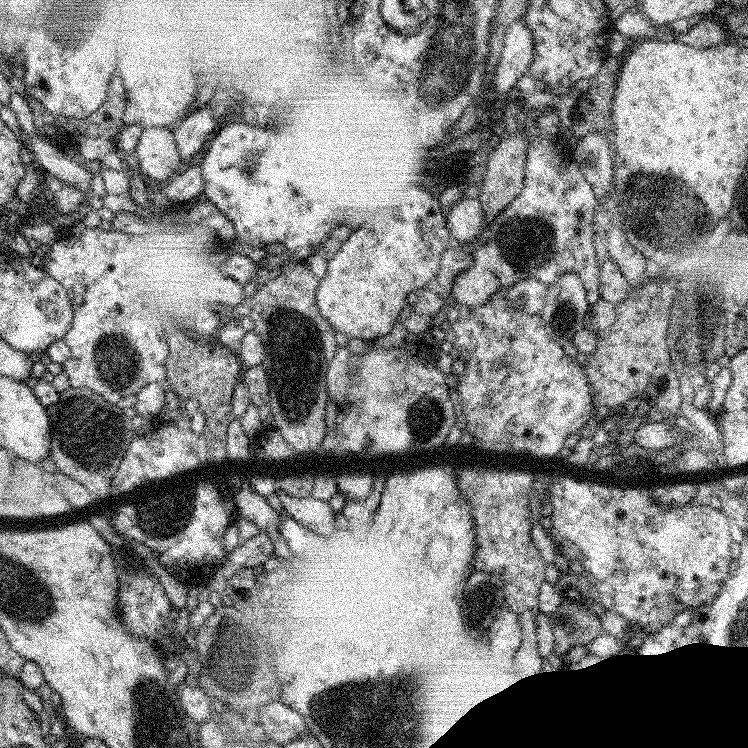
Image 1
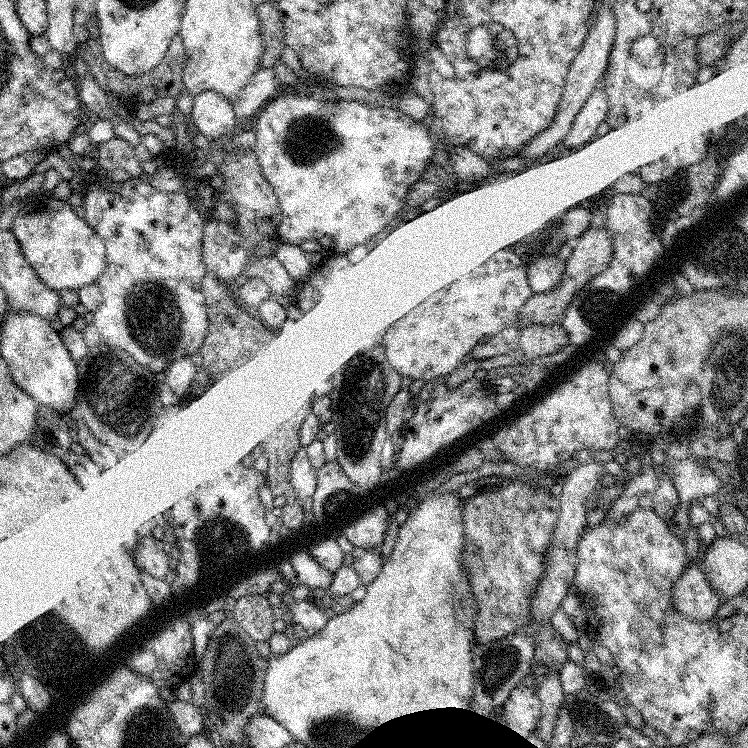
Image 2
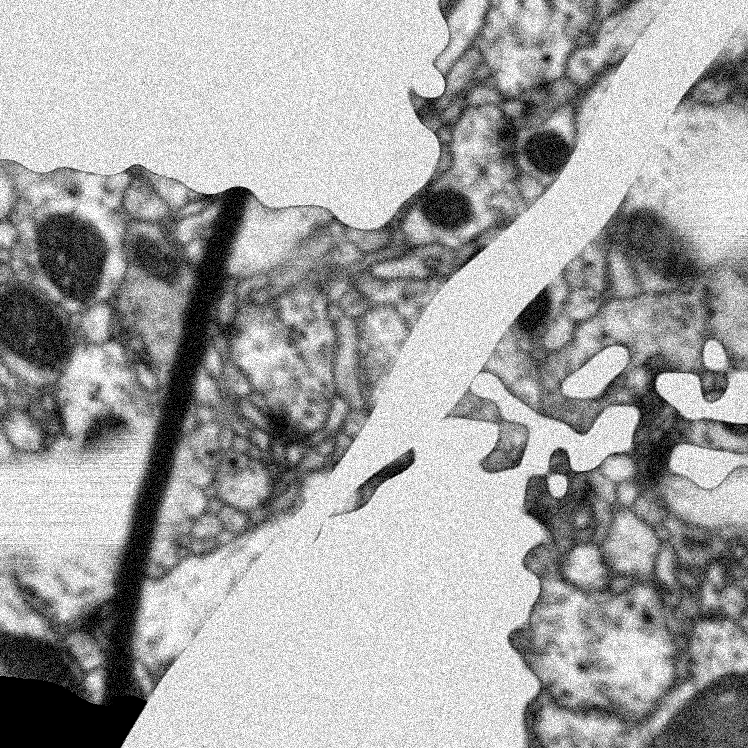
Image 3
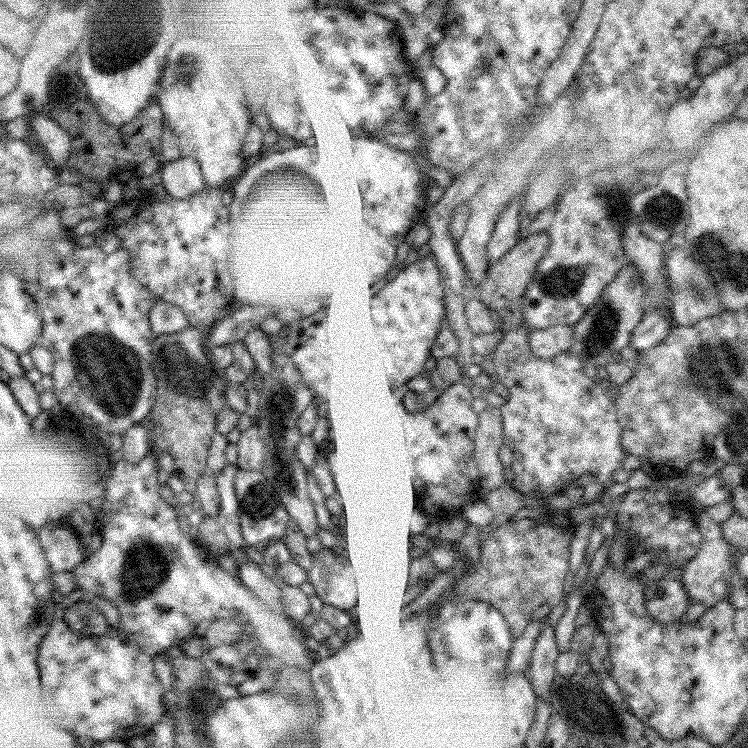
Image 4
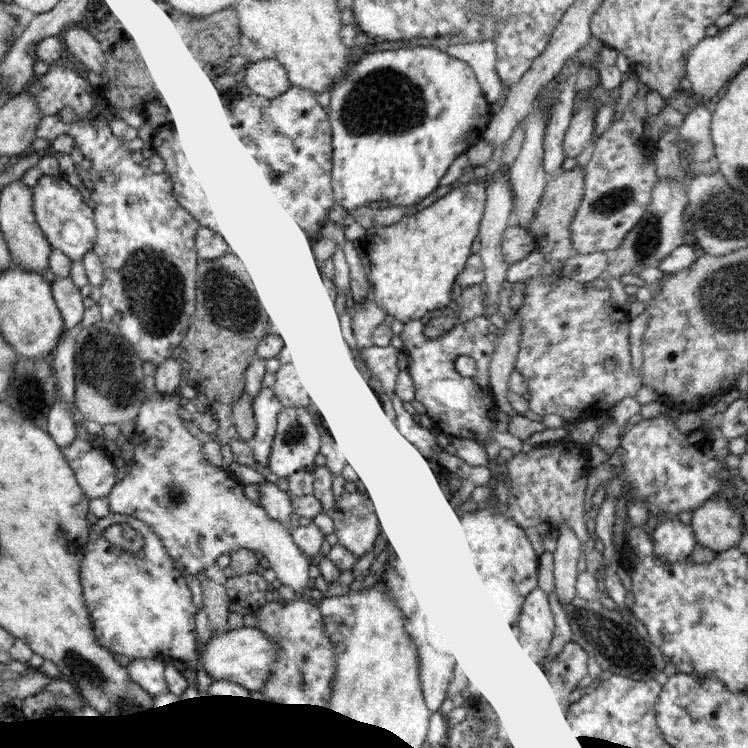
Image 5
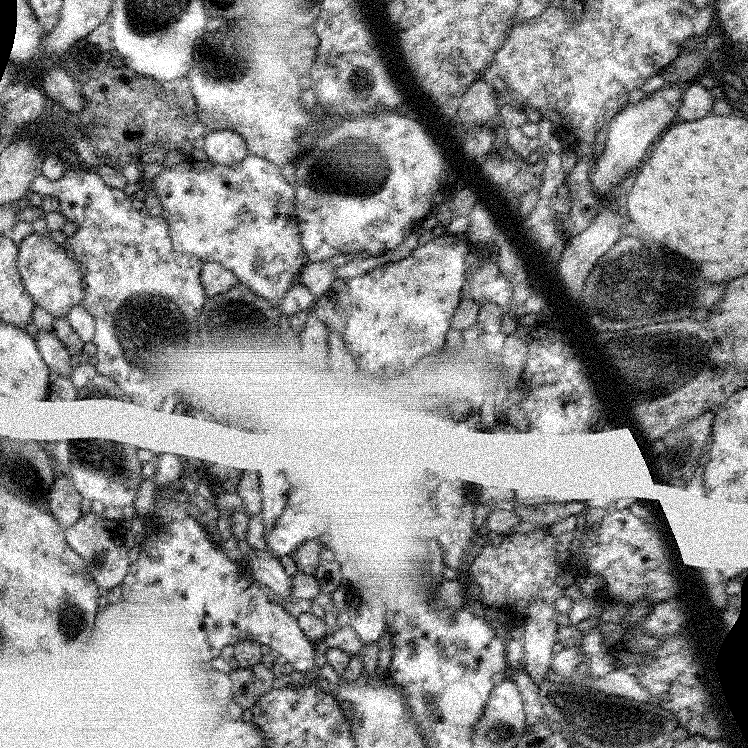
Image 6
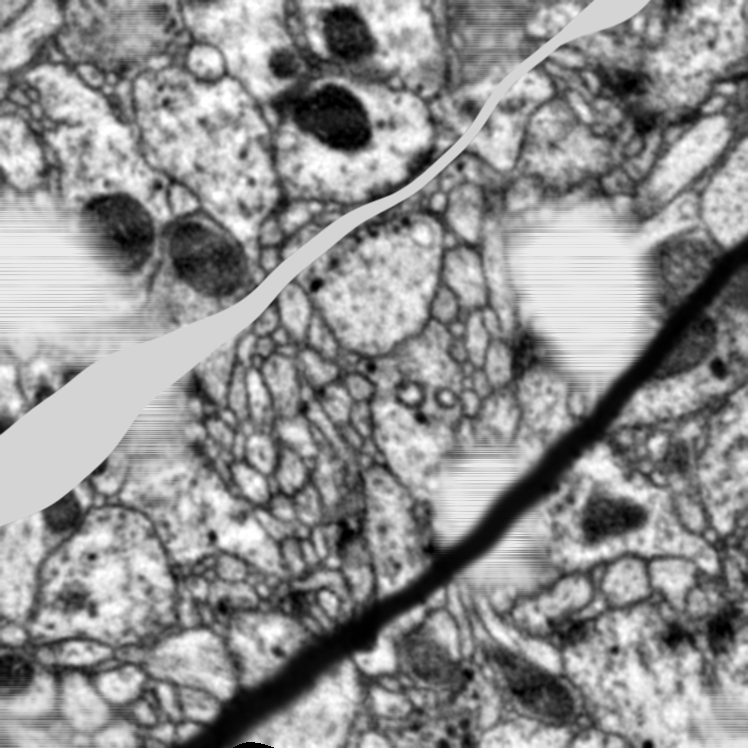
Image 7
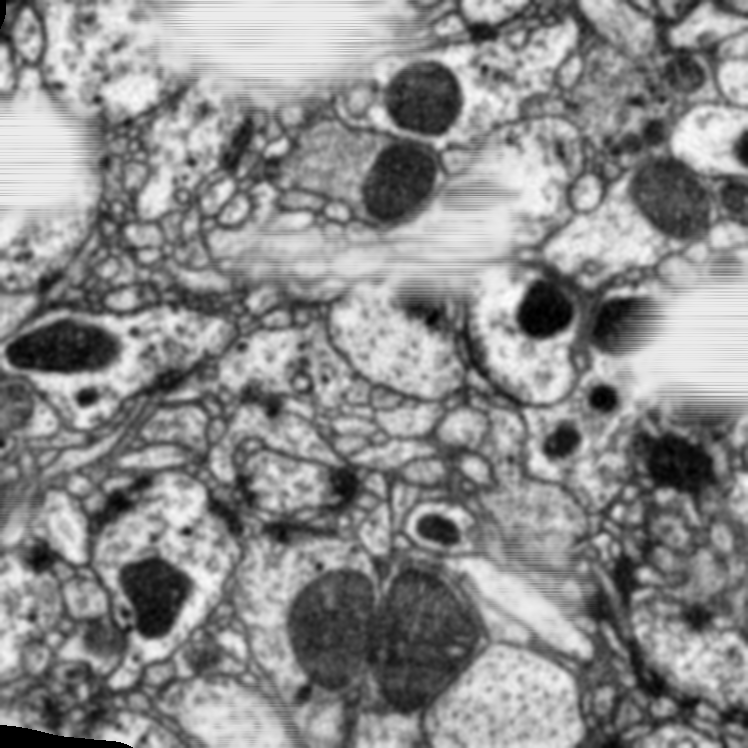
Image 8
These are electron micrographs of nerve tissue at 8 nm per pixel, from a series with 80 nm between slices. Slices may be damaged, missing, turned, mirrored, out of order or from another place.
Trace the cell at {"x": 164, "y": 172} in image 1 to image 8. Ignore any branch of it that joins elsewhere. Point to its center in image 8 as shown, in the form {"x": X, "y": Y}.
{"x": 588, "y": 190}

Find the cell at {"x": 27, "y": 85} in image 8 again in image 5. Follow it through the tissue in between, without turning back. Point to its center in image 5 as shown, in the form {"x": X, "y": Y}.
{"x": 245, "y": 657}

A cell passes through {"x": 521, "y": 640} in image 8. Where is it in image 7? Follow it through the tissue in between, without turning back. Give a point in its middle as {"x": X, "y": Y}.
{"x": 684, "y": 214}

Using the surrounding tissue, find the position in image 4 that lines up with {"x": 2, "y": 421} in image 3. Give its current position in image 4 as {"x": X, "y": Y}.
{"x": 41, "y": 544}

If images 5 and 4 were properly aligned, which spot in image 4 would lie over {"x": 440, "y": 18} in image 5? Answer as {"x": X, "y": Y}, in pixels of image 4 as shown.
{"x": 379, "y": 110}

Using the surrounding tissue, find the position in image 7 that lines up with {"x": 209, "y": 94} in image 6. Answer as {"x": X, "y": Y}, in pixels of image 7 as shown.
{"x": 193, "y": 3}

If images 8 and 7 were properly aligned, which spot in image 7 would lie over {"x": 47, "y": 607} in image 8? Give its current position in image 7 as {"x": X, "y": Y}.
{"x": 630, "y": 630}

